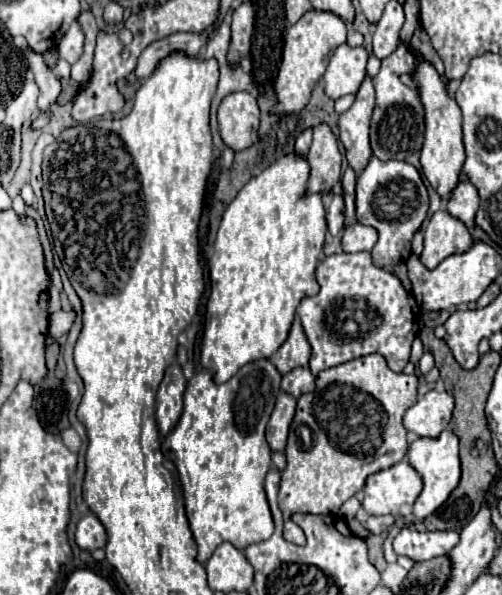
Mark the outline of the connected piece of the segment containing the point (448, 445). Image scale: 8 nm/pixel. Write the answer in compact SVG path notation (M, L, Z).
M444 430L438 438L416 438L408 448L408 462L412 468L422 476L424 490L420 492L416 504L414 504L414 516L418 520L424 520L428 514L432 514L436 508L440 508L448 494L456 488L460 482L460 458L458 458L458 438Z

